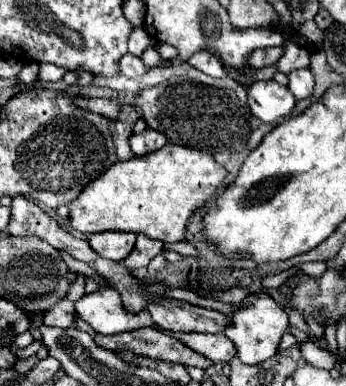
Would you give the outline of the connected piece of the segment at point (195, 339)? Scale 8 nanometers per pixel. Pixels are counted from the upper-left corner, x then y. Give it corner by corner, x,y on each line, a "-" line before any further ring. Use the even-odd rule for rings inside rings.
180,332
172,334
174,338
182,340
188,348
196,350
198,354
206,356
212,362
230,362
236,356
236,348
230,338
226,338
222,332
216,334
200,334
200,332

